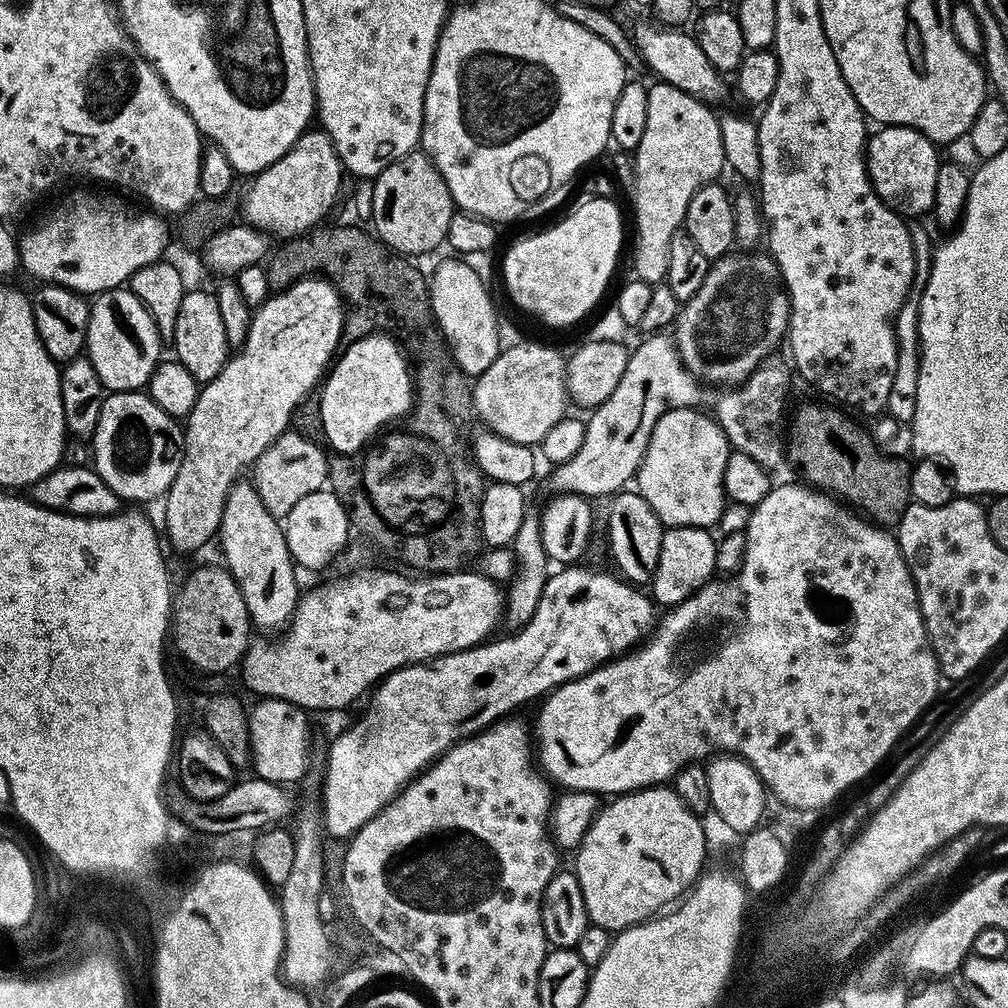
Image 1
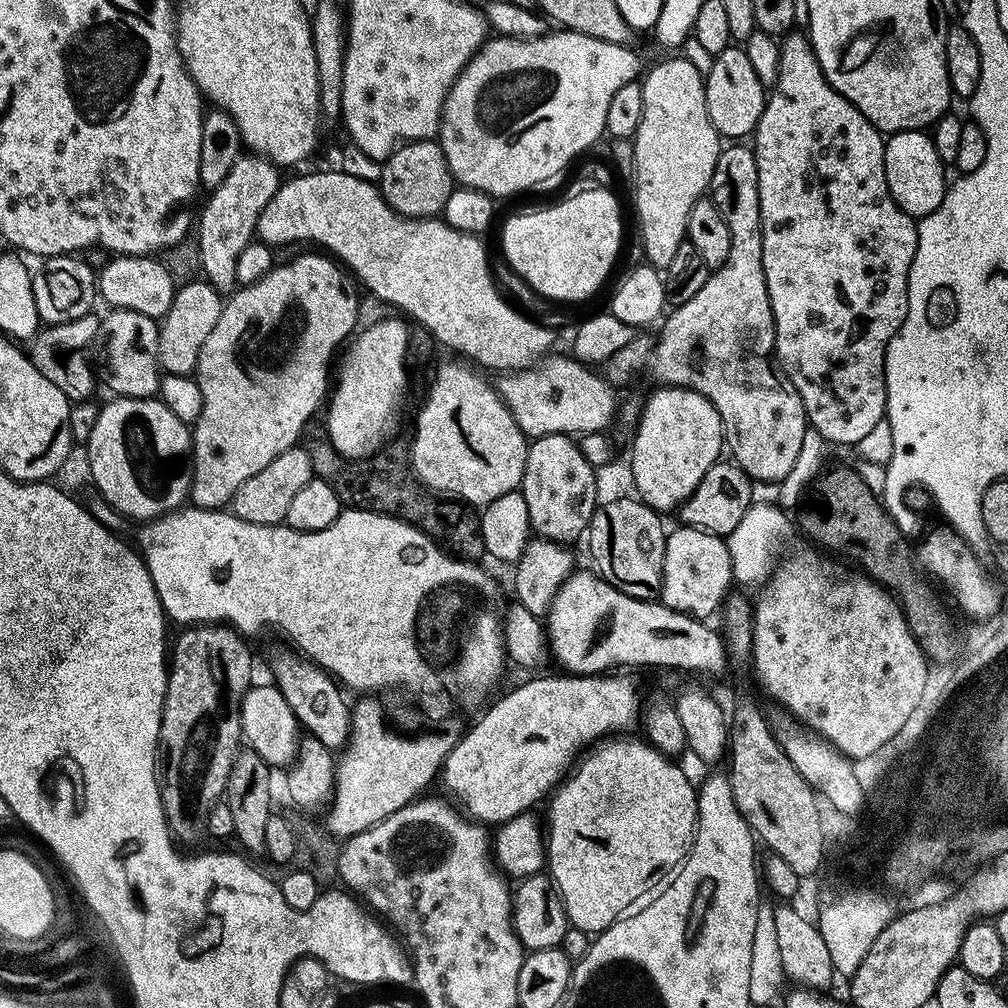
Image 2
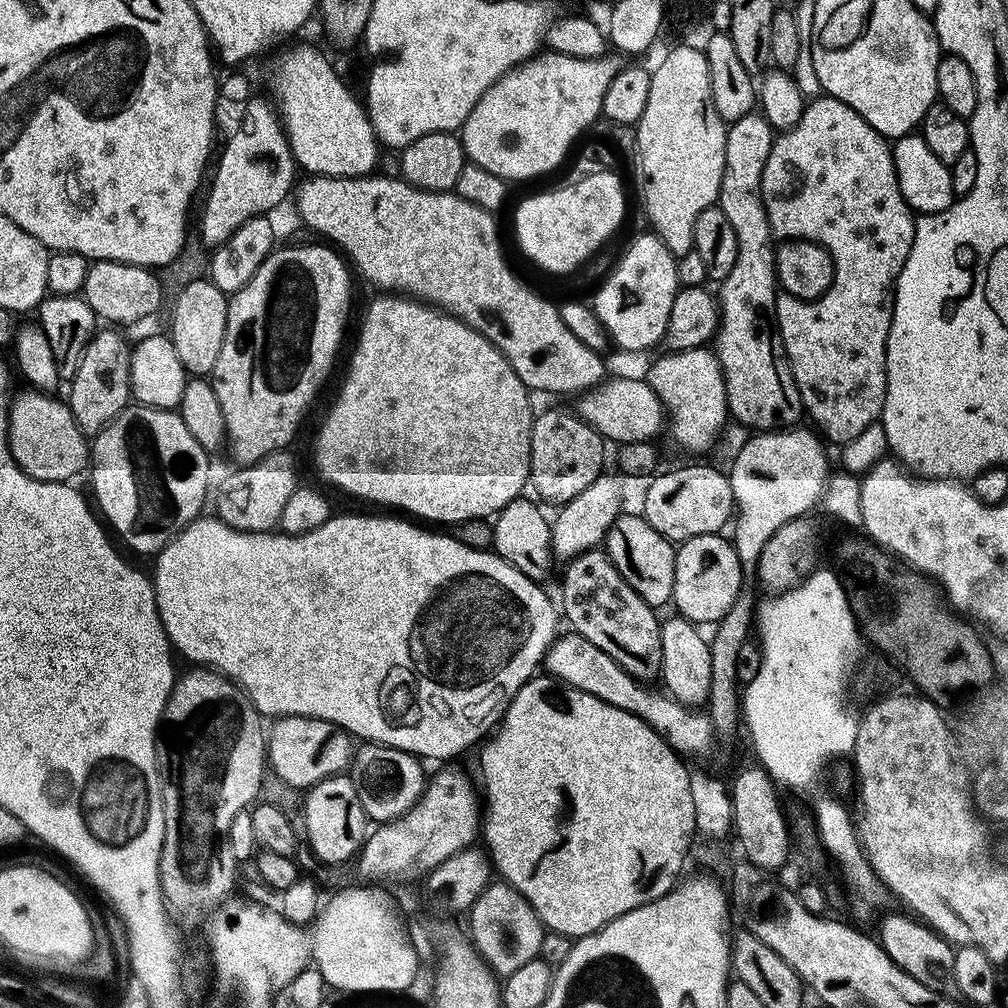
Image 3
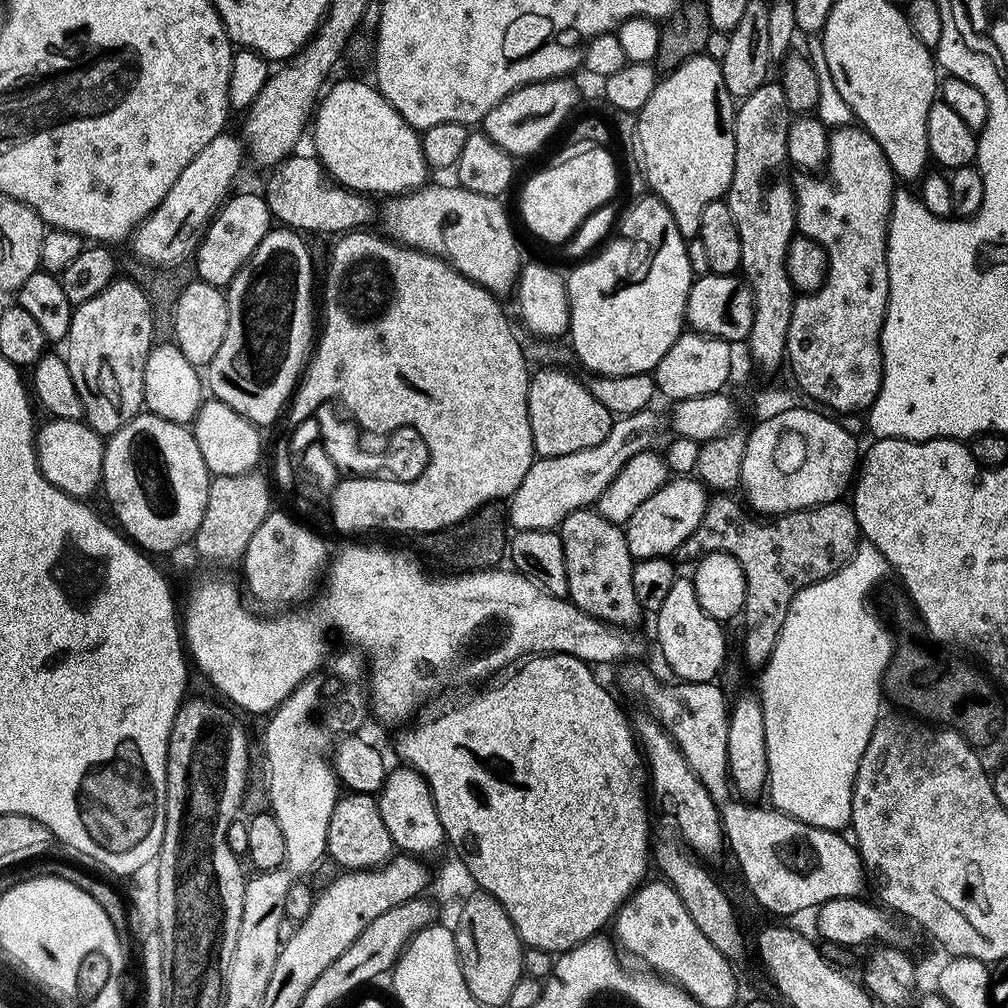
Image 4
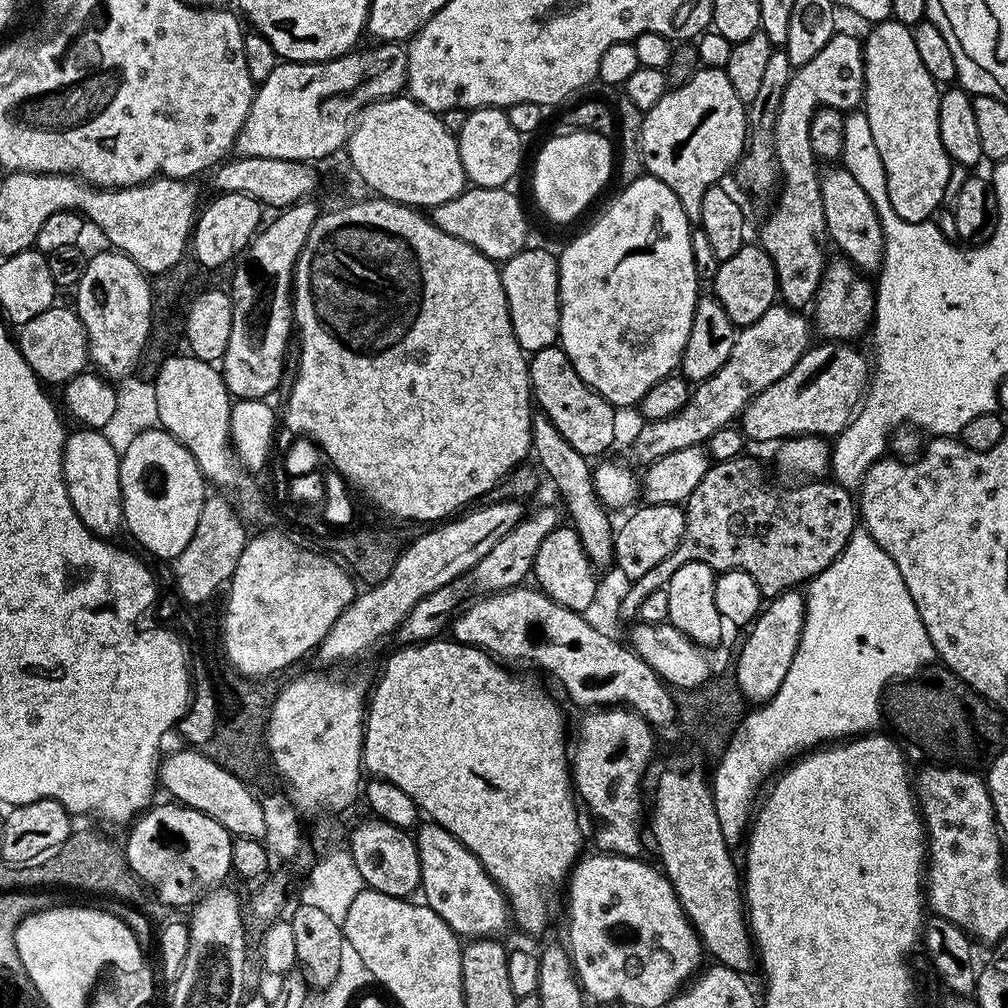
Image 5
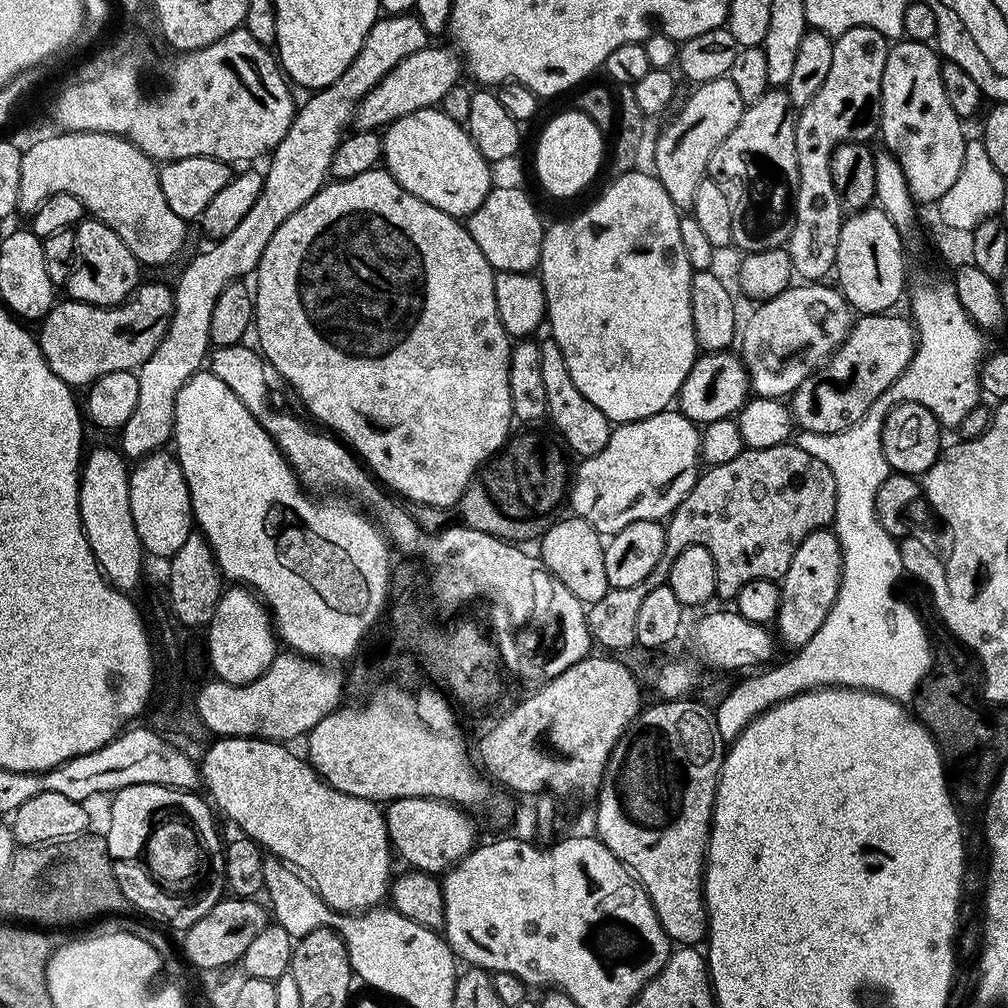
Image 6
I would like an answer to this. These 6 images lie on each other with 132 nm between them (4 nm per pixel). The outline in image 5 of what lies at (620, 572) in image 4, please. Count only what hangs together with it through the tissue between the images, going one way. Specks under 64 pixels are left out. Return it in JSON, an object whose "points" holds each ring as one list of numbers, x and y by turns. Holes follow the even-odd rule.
{"points":[[536,414,532,417,532,452,540,459,539,467,560,487,564,495,564,504,568,507,570,527,576,531,576,538,580,541,580,548,593,565,613,563,616,555,616,542,614,539,614,523,610,517,609,509,600,503,594,483,594,468,589,457,578,454,574,446,568,442,552,425,548,416]]}

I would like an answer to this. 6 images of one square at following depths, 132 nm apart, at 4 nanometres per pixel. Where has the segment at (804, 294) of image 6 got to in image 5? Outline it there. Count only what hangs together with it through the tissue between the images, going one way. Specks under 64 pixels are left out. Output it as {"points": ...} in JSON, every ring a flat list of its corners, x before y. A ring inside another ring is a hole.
{"points":[[773,306,770,310,766,310,766,314,762,314,762,318,758,318,758,322,739,329,730,358,726,358,726,362,710,379,699,381,691,389,688,401,682,406,680,412,674,413,670,418,641,423,640,433,636,436,636,456,641,460,642,465,648,466,672,451,703,445,718,430,729,427,743,412,745,406,758,393,766,390,766,386,778,382,778,378,785,376,799,362,810,344,808,341,809,321,807,324,800,316,803,315,799,311,787,306]]}

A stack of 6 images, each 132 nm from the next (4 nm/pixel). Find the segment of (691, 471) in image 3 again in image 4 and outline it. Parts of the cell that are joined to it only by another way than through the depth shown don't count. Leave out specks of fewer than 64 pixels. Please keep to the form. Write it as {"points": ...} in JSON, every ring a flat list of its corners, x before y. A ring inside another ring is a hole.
{"points":[[672,478,667,484,639,506,626,524,623,525,624,537,633,561,649,560,655,556,671,557,671,552,679,553,686,538,698,530,698,522,706,514,710,492,699,479]]}

